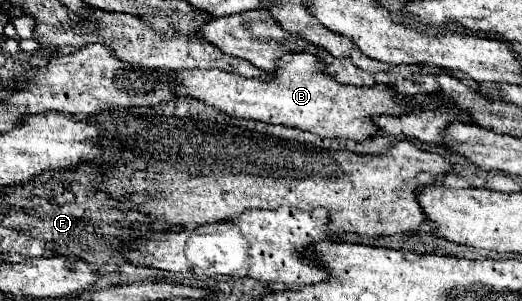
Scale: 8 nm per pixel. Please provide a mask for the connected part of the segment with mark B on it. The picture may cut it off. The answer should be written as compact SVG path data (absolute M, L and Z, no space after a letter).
M285 54L279 58L273 78L245 78L225 70L177 70L173 80L181 90L229 116L251 118L269 124L291 126L299 130L313 132L325 138L349 138L363 142L377 134L377 126L371 122L373 116L391 114L397 116L405 112L405 106L399 106L397 94L383 86L345 86L321 74L319 62L311 54Z

